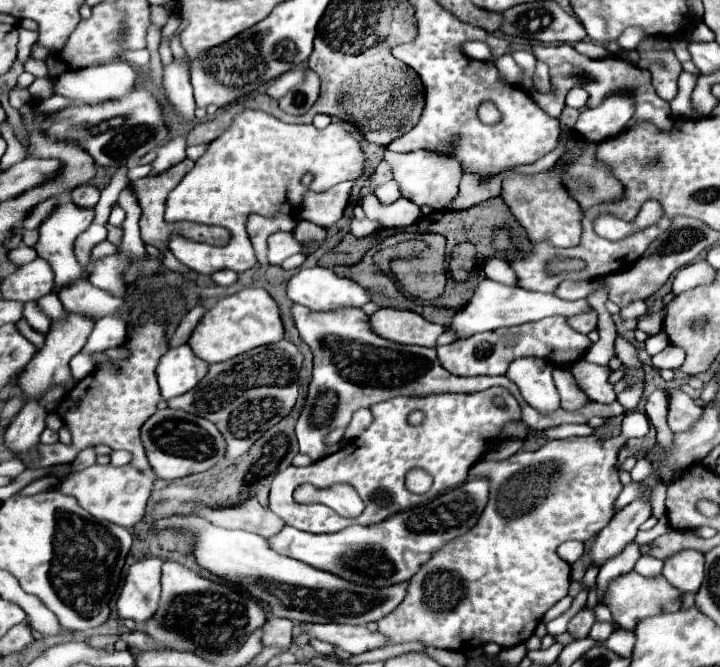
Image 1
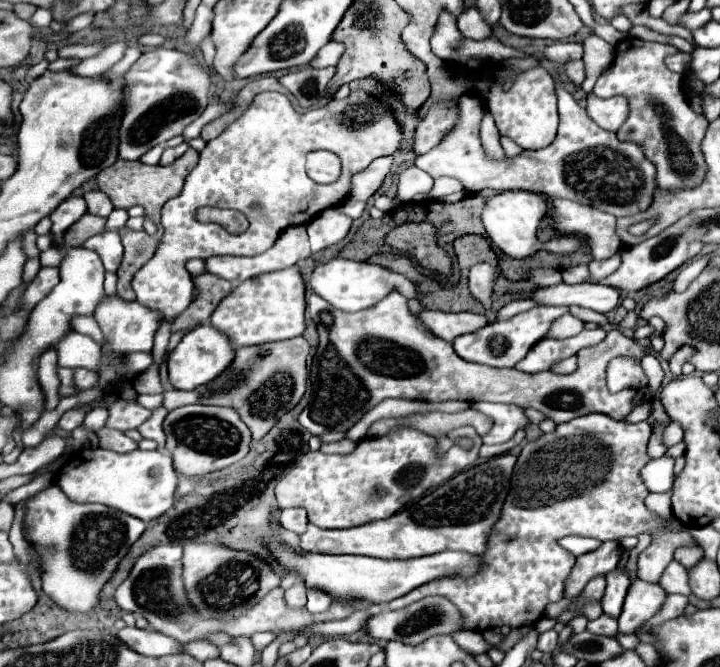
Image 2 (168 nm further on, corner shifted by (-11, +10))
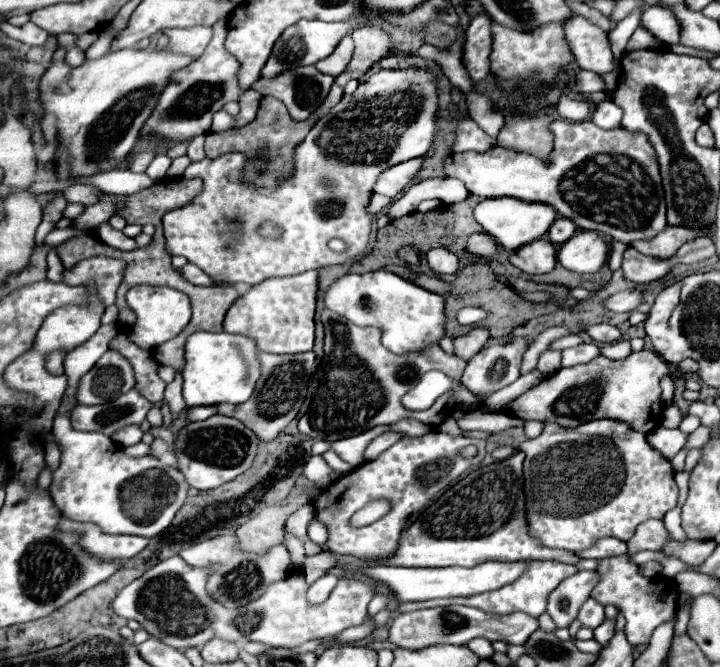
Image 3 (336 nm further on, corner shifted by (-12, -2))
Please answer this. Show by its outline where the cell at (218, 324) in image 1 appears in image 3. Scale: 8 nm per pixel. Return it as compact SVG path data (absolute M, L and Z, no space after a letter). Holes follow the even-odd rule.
M310 270L290 278L270 278L252 286L242 294L226 314L224 330L230 334L246 334L258 342L258 350L272 354L298 354L314 346L314 314L316 314L318 272Z

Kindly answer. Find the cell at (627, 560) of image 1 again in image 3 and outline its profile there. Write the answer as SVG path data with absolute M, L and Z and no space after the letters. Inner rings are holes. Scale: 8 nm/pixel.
M604 620L604 624L600 624L596 630L594 630L594 640L604 648L608 646L610 638L614 636L614 620Z

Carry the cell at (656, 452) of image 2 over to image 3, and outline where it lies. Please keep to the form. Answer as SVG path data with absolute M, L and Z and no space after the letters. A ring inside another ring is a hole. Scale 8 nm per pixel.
M656 428L648 434L648 442L662 452L662 456L666 456L668 460L672 460L676 456L676 452L686 444L688 434L682 430L668 430L668 428Z

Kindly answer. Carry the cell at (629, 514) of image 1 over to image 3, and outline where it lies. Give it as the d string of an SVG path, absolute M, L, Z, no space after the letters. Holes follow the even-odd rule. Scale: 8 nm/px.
M576 572L552 590L546 612L558 628L568 628L574 622L580 606L588 600L592 588L598 584L596 580L596 572Z

